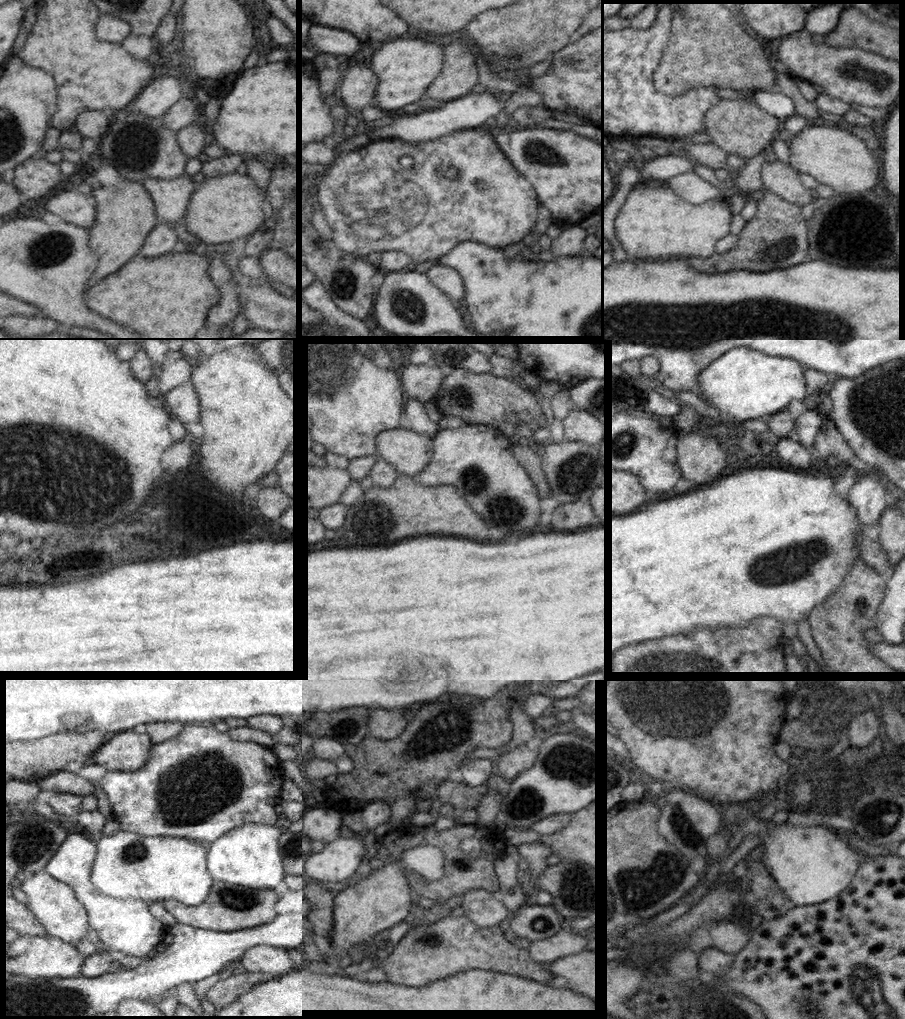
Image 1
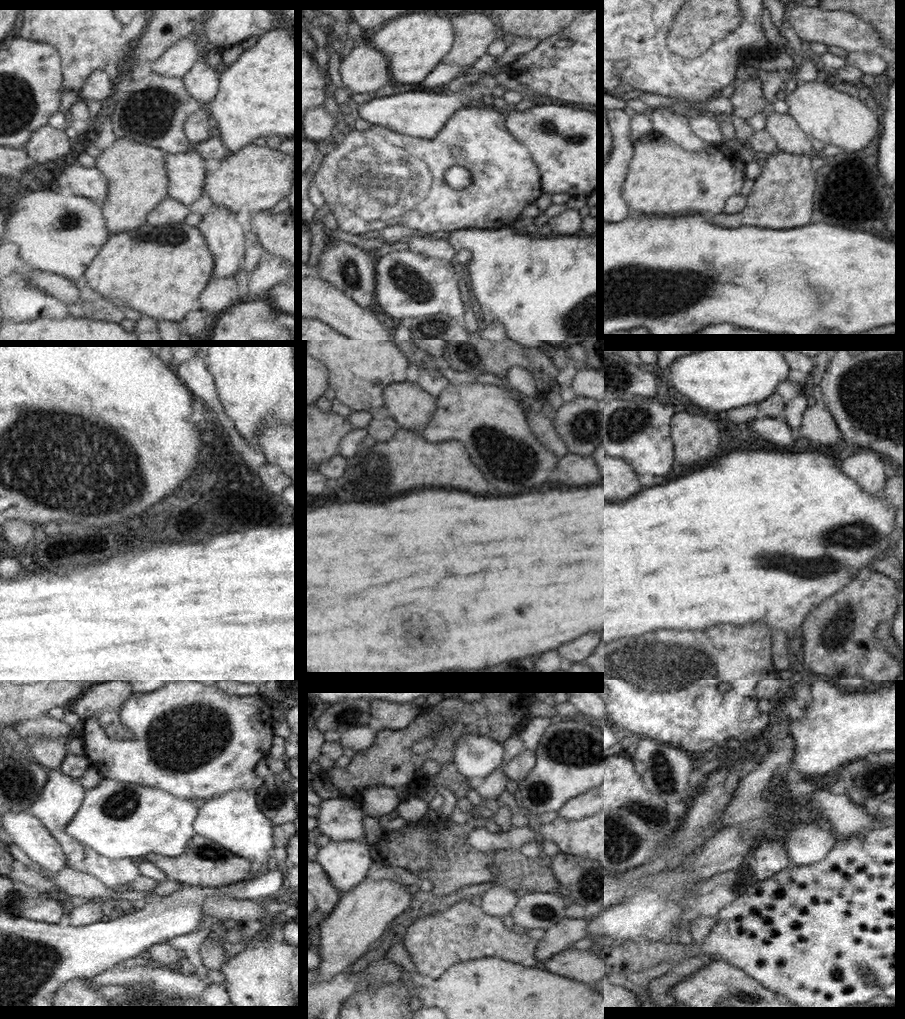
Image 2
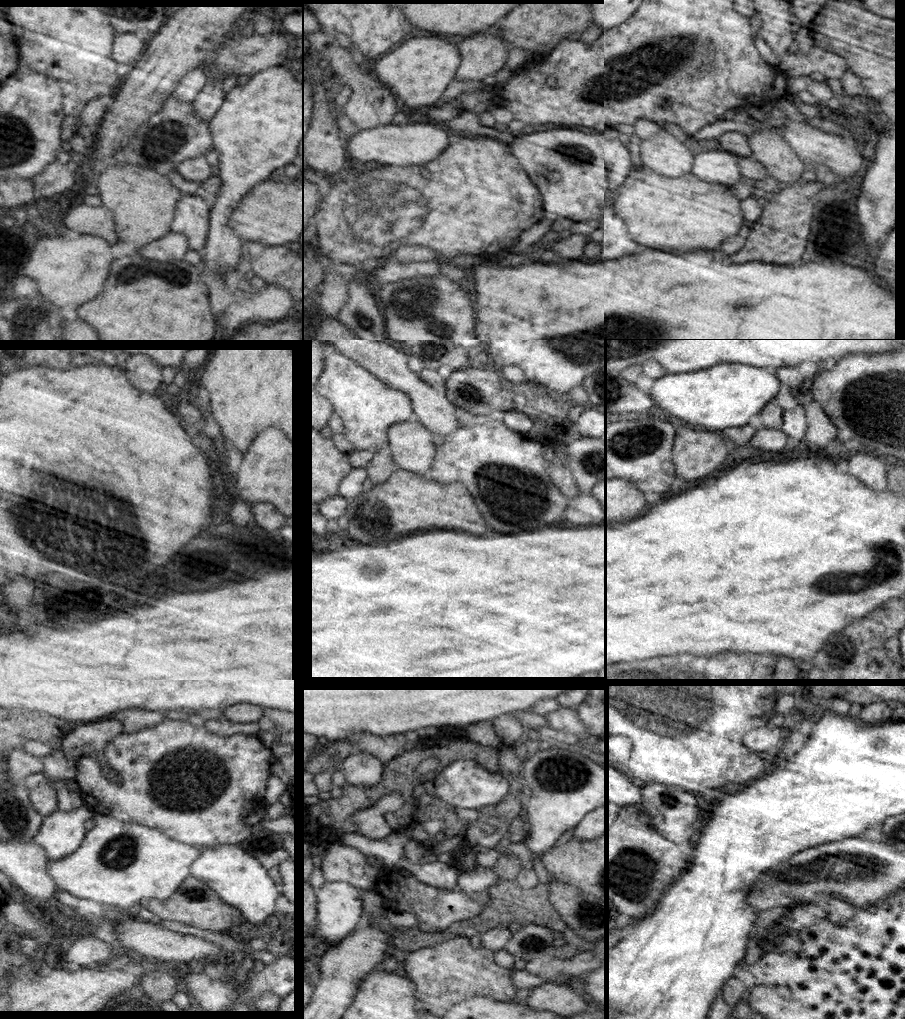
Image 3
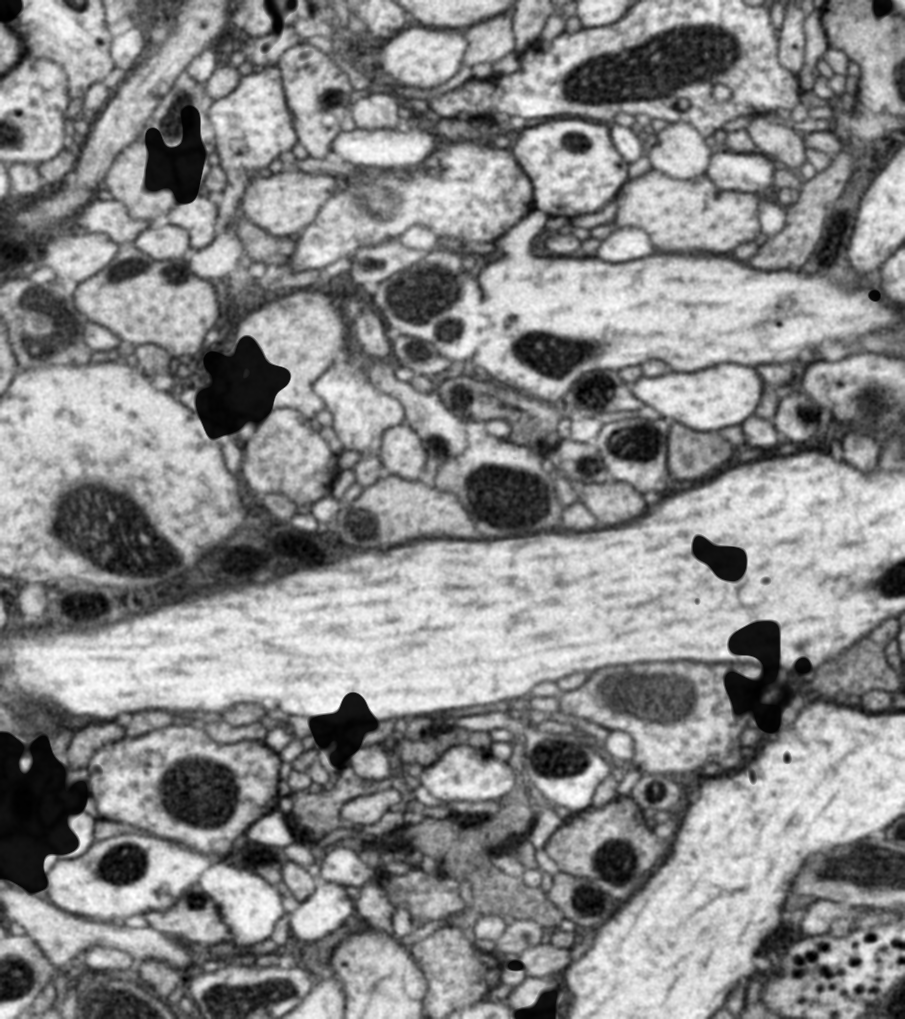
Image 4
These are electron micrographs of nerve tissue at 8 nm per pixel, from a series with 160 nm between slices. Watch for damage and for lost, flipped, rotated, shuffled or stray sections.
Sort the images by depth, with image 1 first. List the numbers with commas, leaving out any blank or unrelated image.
1, 2, 3, 4

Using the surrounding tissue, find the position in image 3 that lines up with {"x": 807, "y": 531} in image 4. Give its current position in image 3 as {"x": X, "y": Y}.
{"x": 810, "y": 530}

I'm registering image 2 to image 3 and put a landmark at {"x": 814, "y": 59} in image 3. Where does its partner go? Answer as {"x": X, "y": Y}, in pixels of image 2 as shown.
{"x": 824, "y": 24}

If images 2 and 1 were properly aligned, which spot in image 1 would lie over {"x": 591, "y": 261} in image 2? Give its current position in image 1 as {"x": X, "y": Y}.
{"x": 590, "y": 280}

